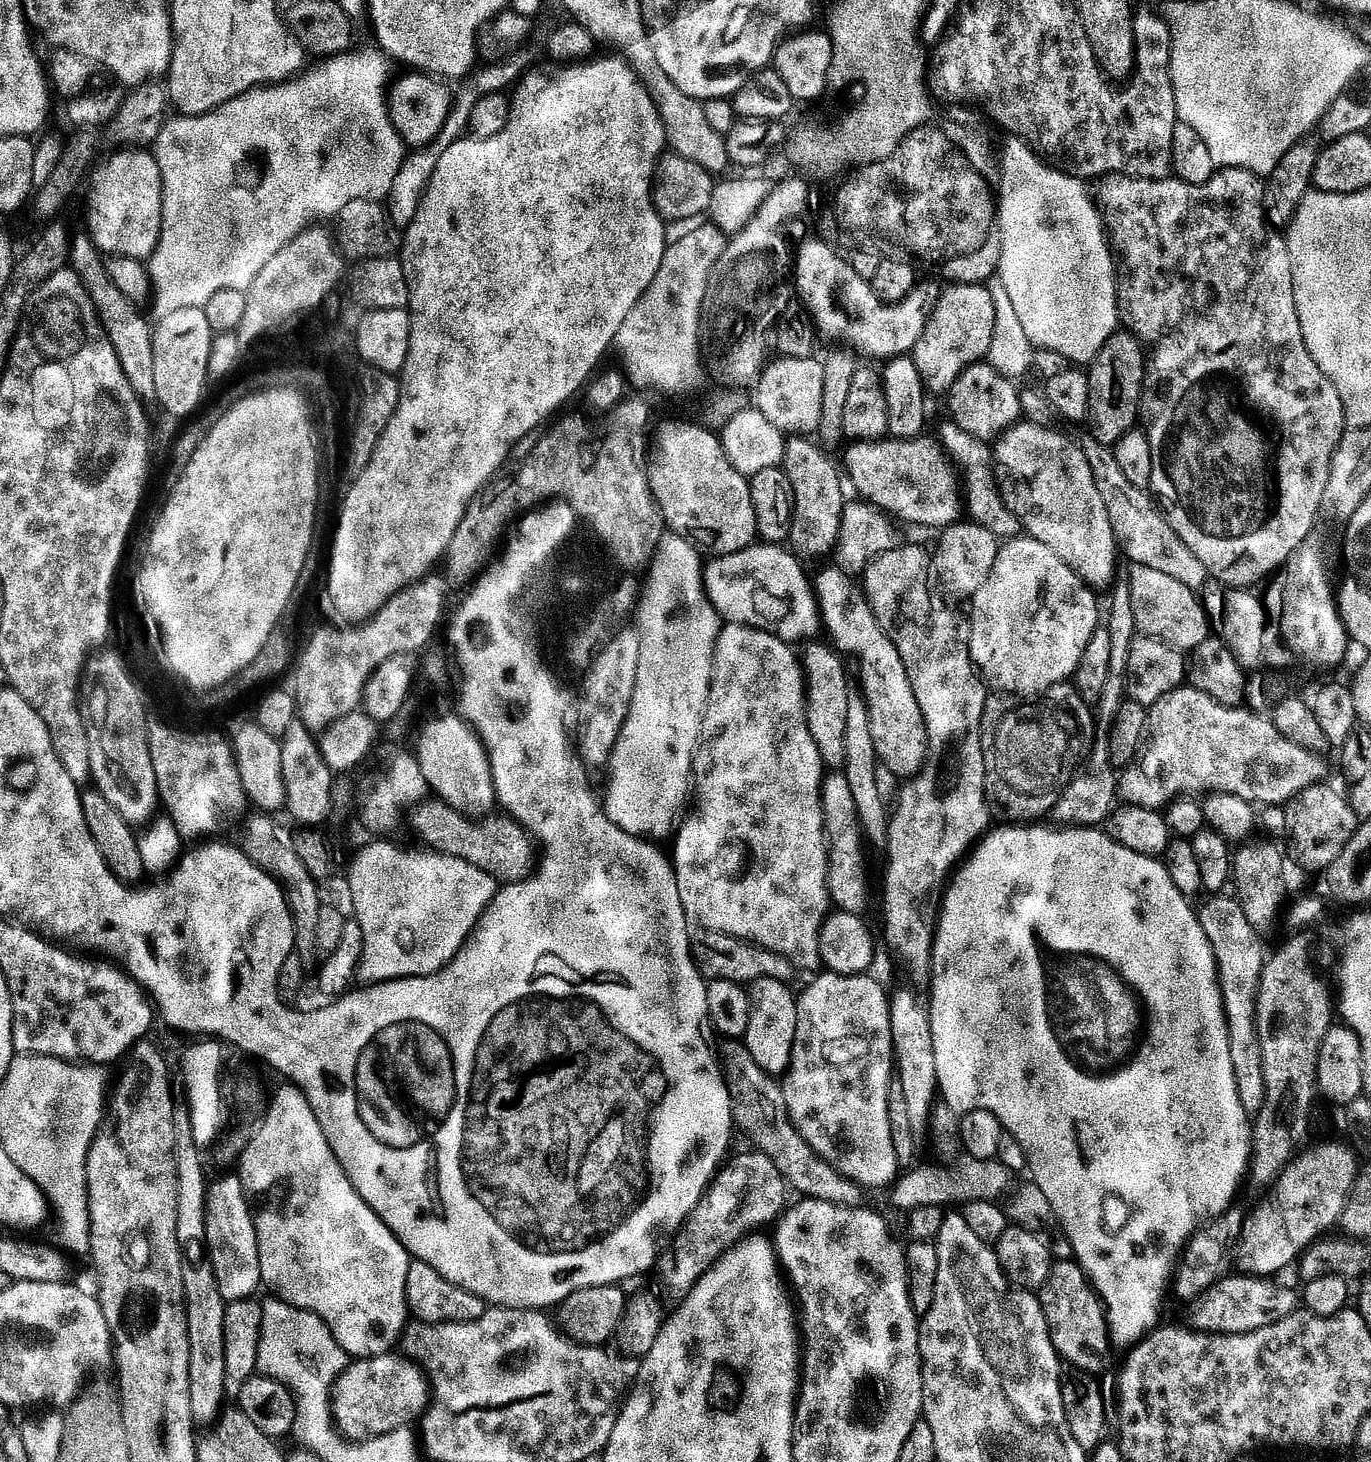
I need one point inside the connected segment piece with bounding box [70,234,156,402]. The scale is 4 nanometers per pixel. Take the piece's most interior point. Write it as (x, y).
(131, 336)

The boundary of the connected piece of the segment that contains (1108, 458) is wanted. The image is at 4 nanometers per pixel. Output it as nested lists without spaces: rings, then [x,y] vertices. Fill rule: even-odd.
[[[1094,438],[1084,440],[1082,445],[1086,459],[1090,462],[1090,467],[1094,472],[1098,491],[1109,510],[1110,522],[1113,524],[1119,551],[1125,557],[1128,555],[1132,564],[1141,564],[1151,568],[1161,567],[1160,552],[1166,551],[1168,544],[1175,545],[1178,540],[1166,516],[1164,520],[1163,514],[1152,505],[1153,497],[1147,491],[1130,486],[1130,482],[1126,482],[1126,474],[1122,474],[1122,466],[1118,466],[1111,447],[1099,444]]]

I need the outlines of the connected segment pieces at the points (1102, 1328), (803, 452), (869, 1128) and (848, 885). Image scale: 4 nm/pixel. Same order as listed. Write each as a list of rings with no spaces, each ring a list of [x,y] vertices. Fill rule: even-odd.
[[[1057,1259],[1053,1263],[1048,1282],[1039,1293],[1044,1320],[1048,1323],[1052,1344],[1061,1361],[1069,1360],[1073,1369],[1100,1374],[1108,1360],[1108,1351],[1114,1348],[1108,1331],[1106,1309],[1083,1268],[1075,1259],[1067,1259]]]
[[[806,438],[791,440],[783,449],[785,452],[784,461],[782,461],[782,467],[790,478],[796,499],[796,514],[792,518],[790,529],[790,544],[793,544],[791,547],[801,557],[831,557],[839,542],[839,530],[842,526],[846,503],[846,497],[844,497],[845,481],[842,479],[841,469],[839,467],[836,469],[832,465],[832,460],[828,457],[831,455],[819,443],[810,444],[806,441],[809,439]]]
[[[827,970],[821,971],[815,977],[816,981],[809,986],[803,993],[798,996],[798,1003],[800,1006],[800,1025],[796,1031],[797,1037],[804,1038],[808,1032],[808,1041],[798,1042],[792,1051],[792,1065],[788,1067],[788,1071],[782,1080],[782,1087],[784,1090],[784,1097],[786,1098],[786,1106],[788,1113],[792,1119],[792,1124],[802,1134],[802,1138],[806,1140],[818,1156],[821,1156],[831,1168],[841,1172],[845,1178],[852,1180],[855,1184],[859,1184],[865,1190],[871,1188],[884,1188],[893,1183],[897,1179],[900,1171],[900,1160],[896,1157],[896,1140],[892,1137],[892,1108],[890,1107],[890,1100],[880,1100],[882,1104],[878,1104],[880,1108],[876,1108],[876,1114],[872,1114],[870,1110],[874,1108],[854,1108],[858,1104],[854,1104],[854,1096],[856,1094],[887,1094],[890,1096],[894,1090],[894,1061],[893,1052],[894,1038],[891,1034],[891,1006],[889,993],[884,993],[884,988],[876,980],[871,980],[871,975],[861,974],[858,976],[839,976],[836,972],[829,972]]]
[[[836,770],[824,781],[822,799],[828,849],[828,895],[839,911],[860,916],[868,908],[868,868],[864,865],[864,852],[860,849],[858,796],[850,790],[850,782],[843,771]]]

